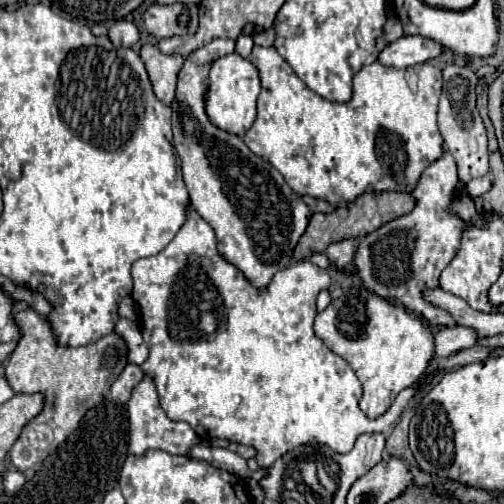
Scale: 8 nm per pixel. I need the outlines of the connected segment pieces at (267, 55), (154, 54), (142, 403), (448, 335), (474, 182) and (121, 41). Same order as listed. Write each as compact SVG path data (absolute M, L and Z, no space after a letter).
M253 47L249 61L259 69L261 95L257 99L257 119L245 133L247 147L271 163L299 195L311 195L345 207L365 191L413 191L423 169L441 157L443 137L437 129L437 103L441 95L441 69L431 63L417 63L405 69L387 67L379 61L361 67L353 75L353 97L349 103L333 103L313 93L277 53L275 47Z
M145 43L141 47L141 59L147 67L147 73L153 83L153 91L155 91L157 99L171 105L171 101L175 99L175 83L177 83L177 73L183 65L183 57L165 55L159 51L157 45Z
M143 377L143 381L133 389L133 395L127 403L129 413L129 453L131 455L145 455L149 449L161 449L171 455L187 455L193 445L199 443L197 433L183 421L171 421L159 407L155 385L149 377Z
M445 327L435 333L435 355L439 357L451 357L461 349L475 347L481 335L473 331L471 327Z
M481 177L481 179L471 179L467 185L465 185L465 191L471 198L476 198L481 194L491 189L491 179L489 177Z
M119 19L109 29L109 39L115 47L133 47L139 41L139 29L129 19Z

